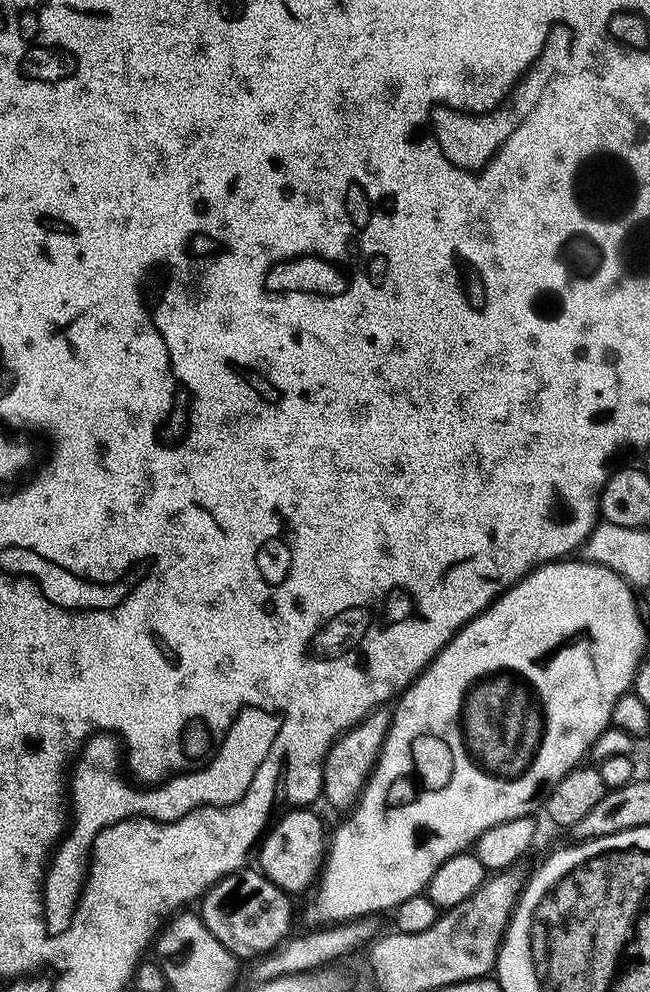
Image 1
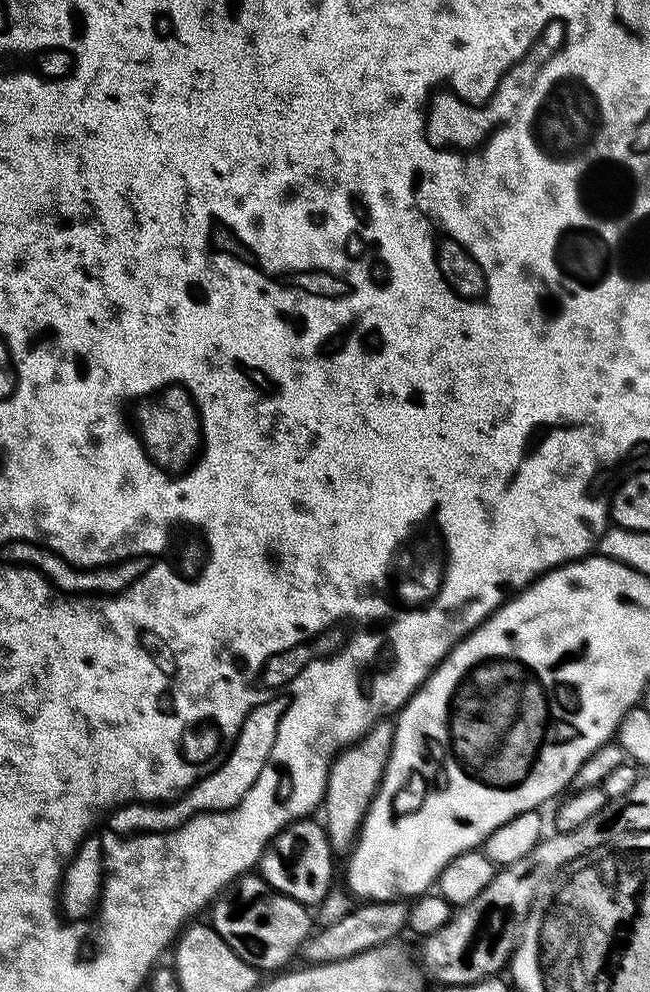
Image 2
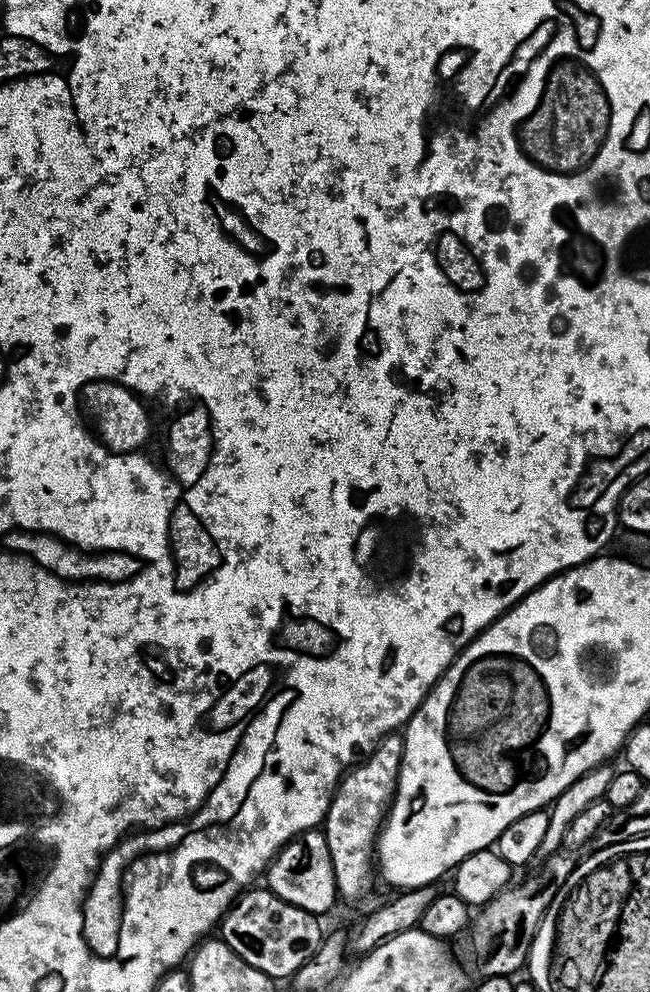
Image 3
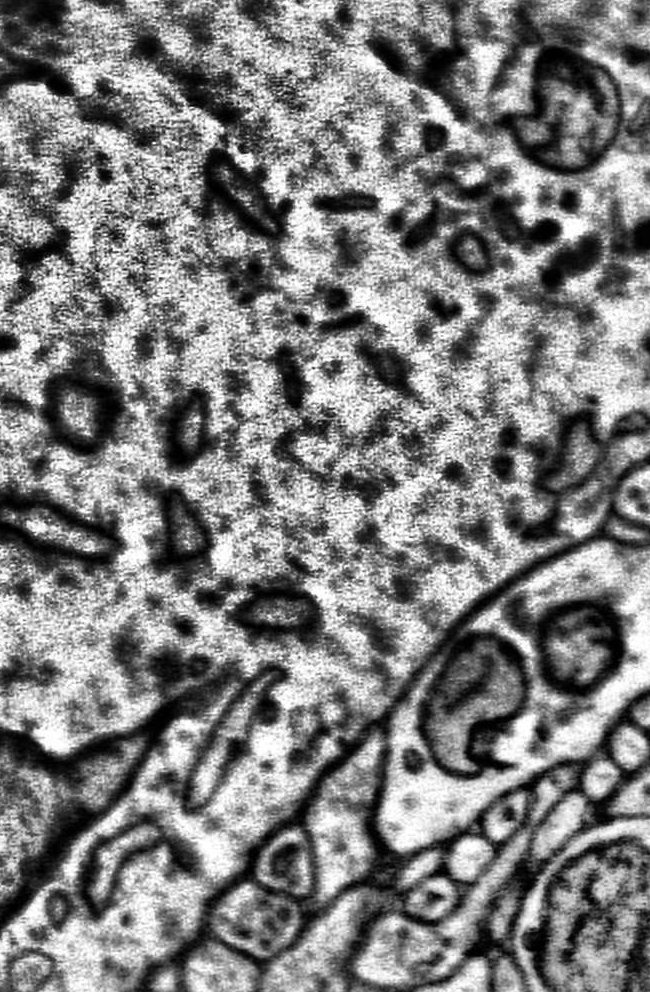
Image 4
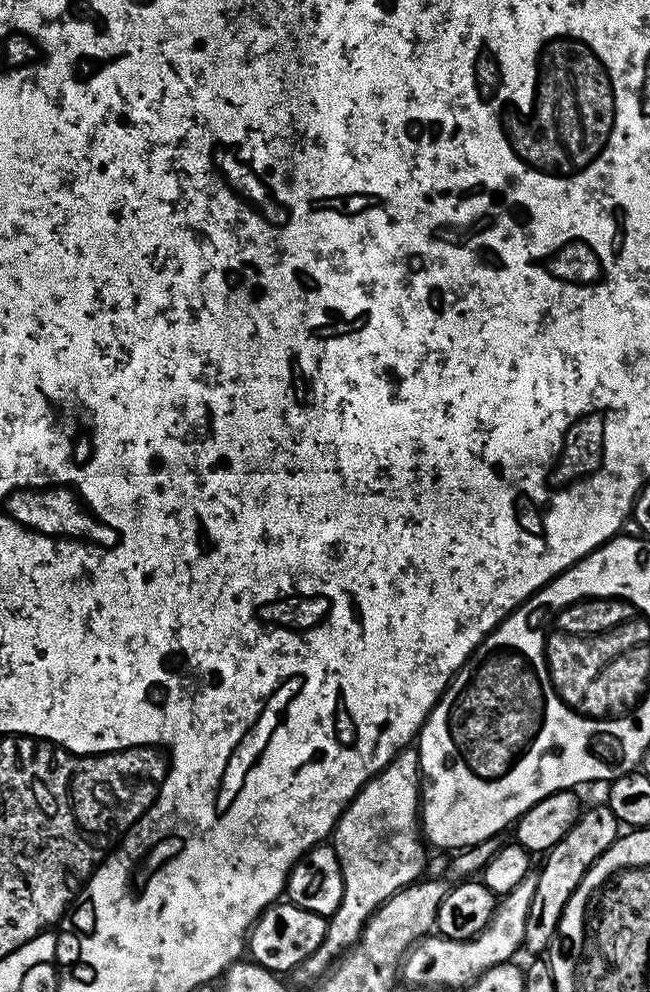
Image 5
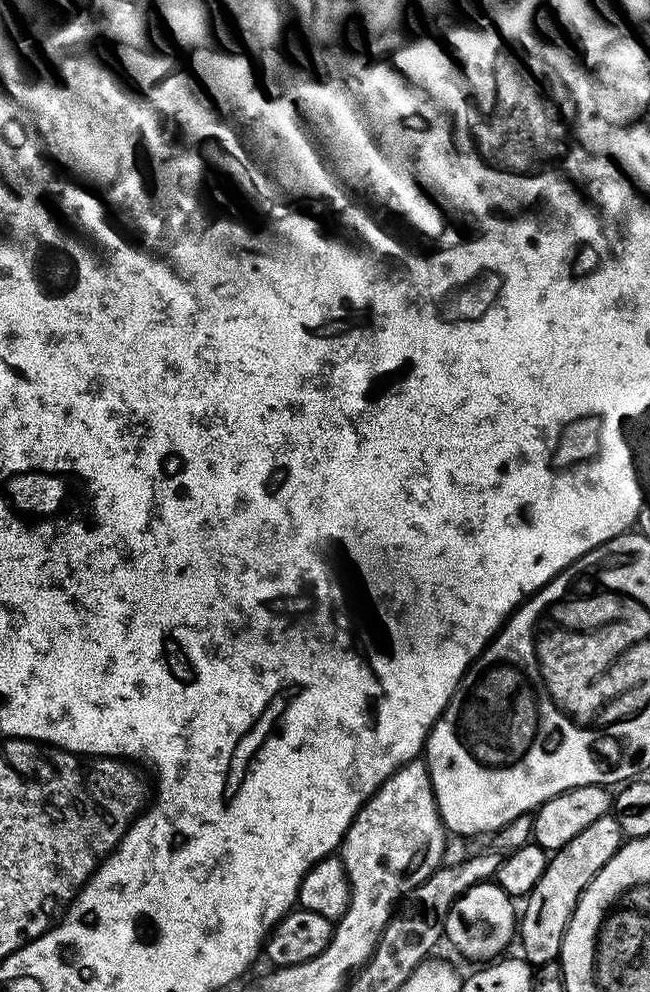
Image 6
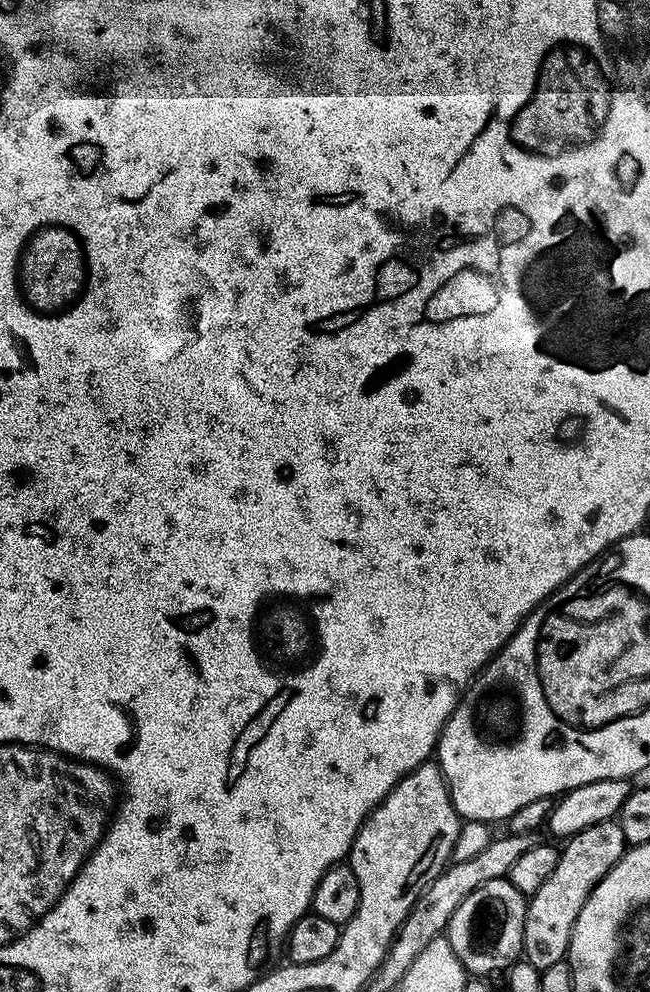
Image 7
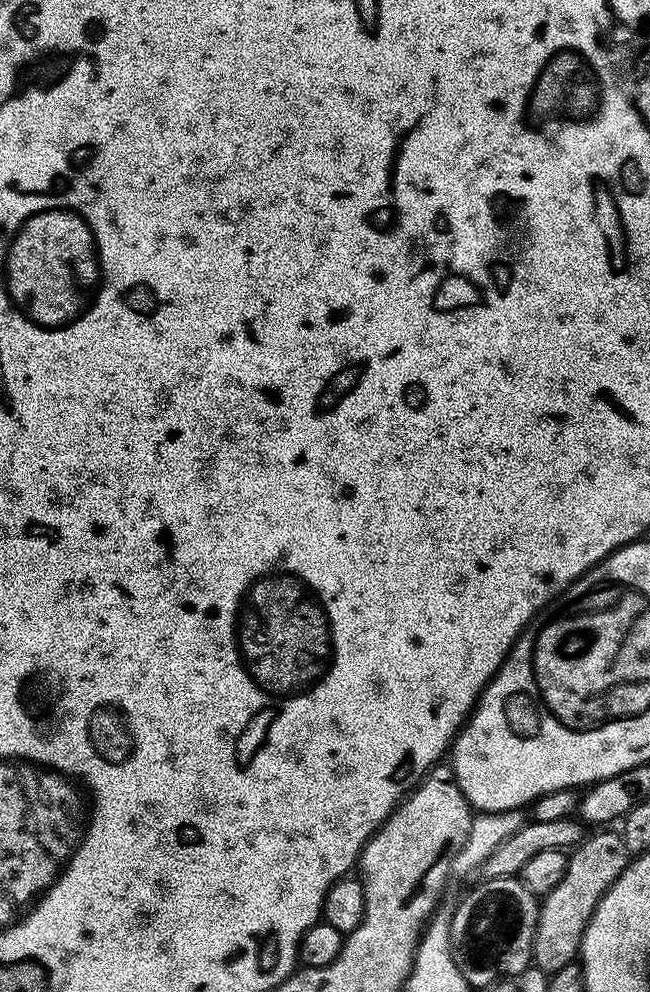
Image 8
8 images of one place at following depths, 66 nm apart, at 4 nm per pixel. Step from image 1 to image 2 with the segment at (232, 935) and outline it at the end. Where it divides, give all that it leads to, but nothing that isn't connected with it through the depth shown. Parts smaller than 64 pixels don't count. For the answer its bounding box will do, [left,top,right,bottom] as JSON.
[210,874,313,974]

